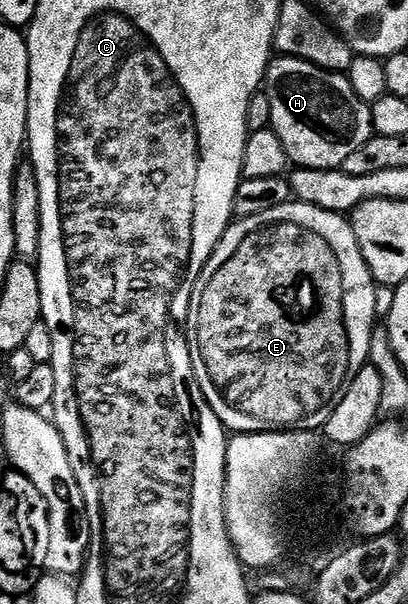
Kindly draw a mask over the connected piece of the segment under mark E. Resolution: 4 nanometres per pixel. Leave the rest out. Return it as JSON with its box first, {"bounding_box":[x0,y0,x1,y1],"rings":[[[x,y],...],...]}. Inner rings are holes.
{"bounding_box":[187,200,377,434],"rings":[[[292,200],[269,212],[232,221],[225,233],[220,236],[215,251],[209,256],[197,280],[187,313],[187,342],[191,346],[191,359],[197,384],[201,384],[205,400],[217,417],[223,421],[224,427],[235,434],[265,434],[296,430],[315,432],[326,427],[329,416],[333,416],[337,404],[345,400],[345,392],[349,392],[349,384],[353,384],[357,372],[361,372],[361,368],[368,365],[371,356],[371,336],[377,326],[375,290],[377,291],[377,283],[371,276],[367,261],[363,258],[357,236],[351,231],[350,221],[342,213],[323,210],[300,200]]]}

